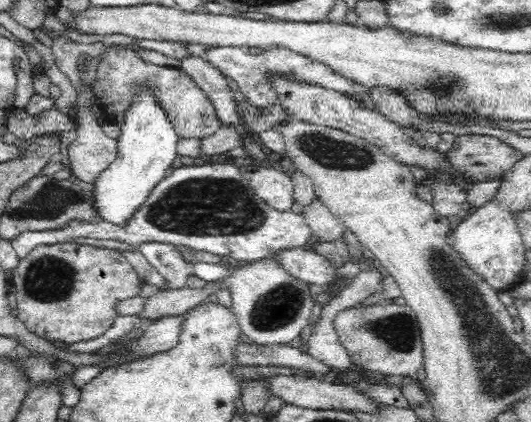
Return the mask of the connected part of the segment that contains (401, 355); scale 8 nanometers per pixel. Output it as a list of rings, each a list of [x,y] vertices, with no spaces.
[[[379,302],[373,306],[347,308],[332,320],[337,338],[350,358],[356,372],[367,370],[384,377],[401,379],[415,378],[422,369],[422,340],[416,317],[407,306]]]

